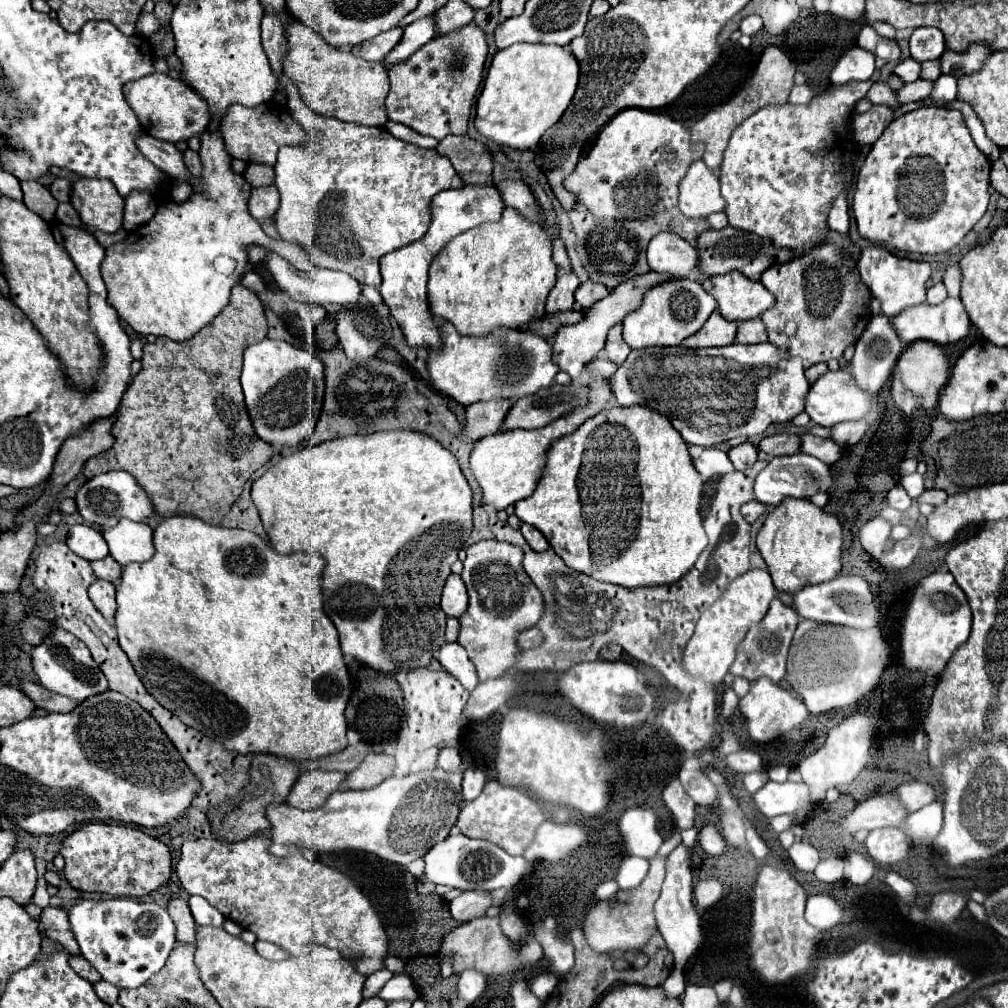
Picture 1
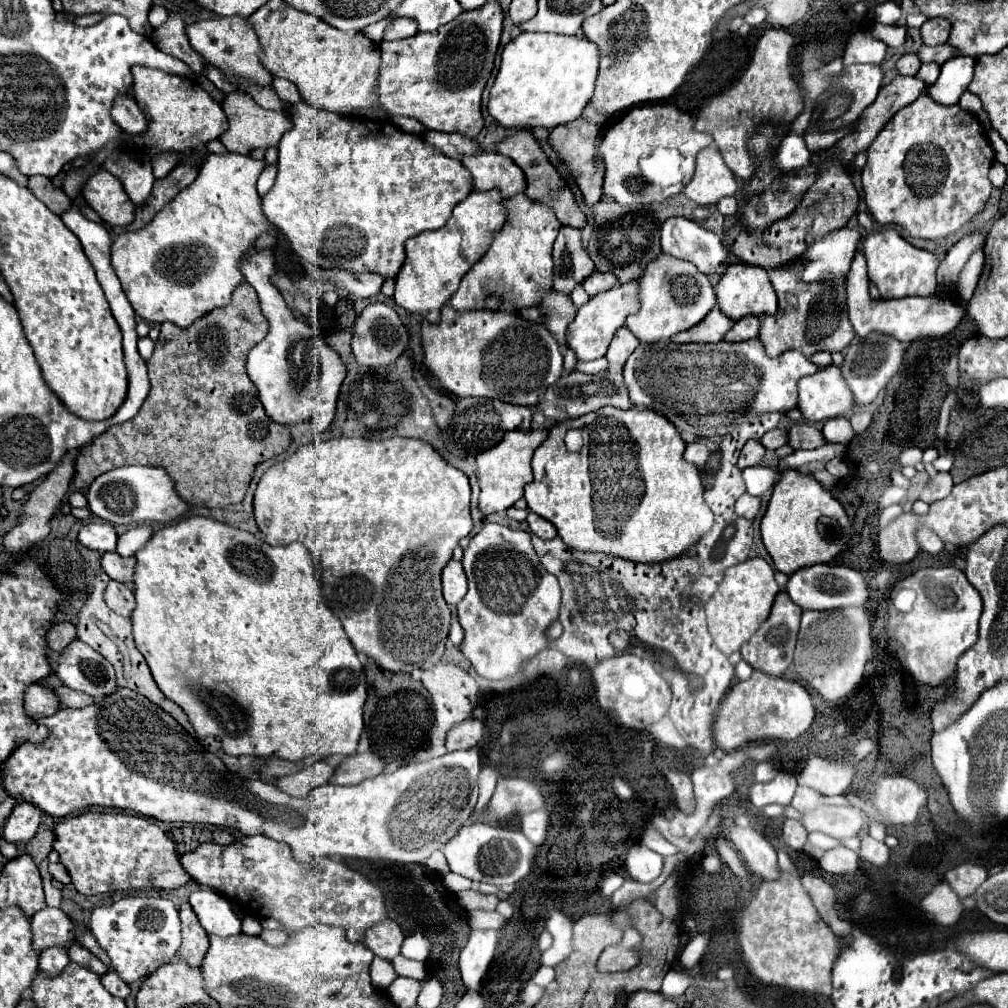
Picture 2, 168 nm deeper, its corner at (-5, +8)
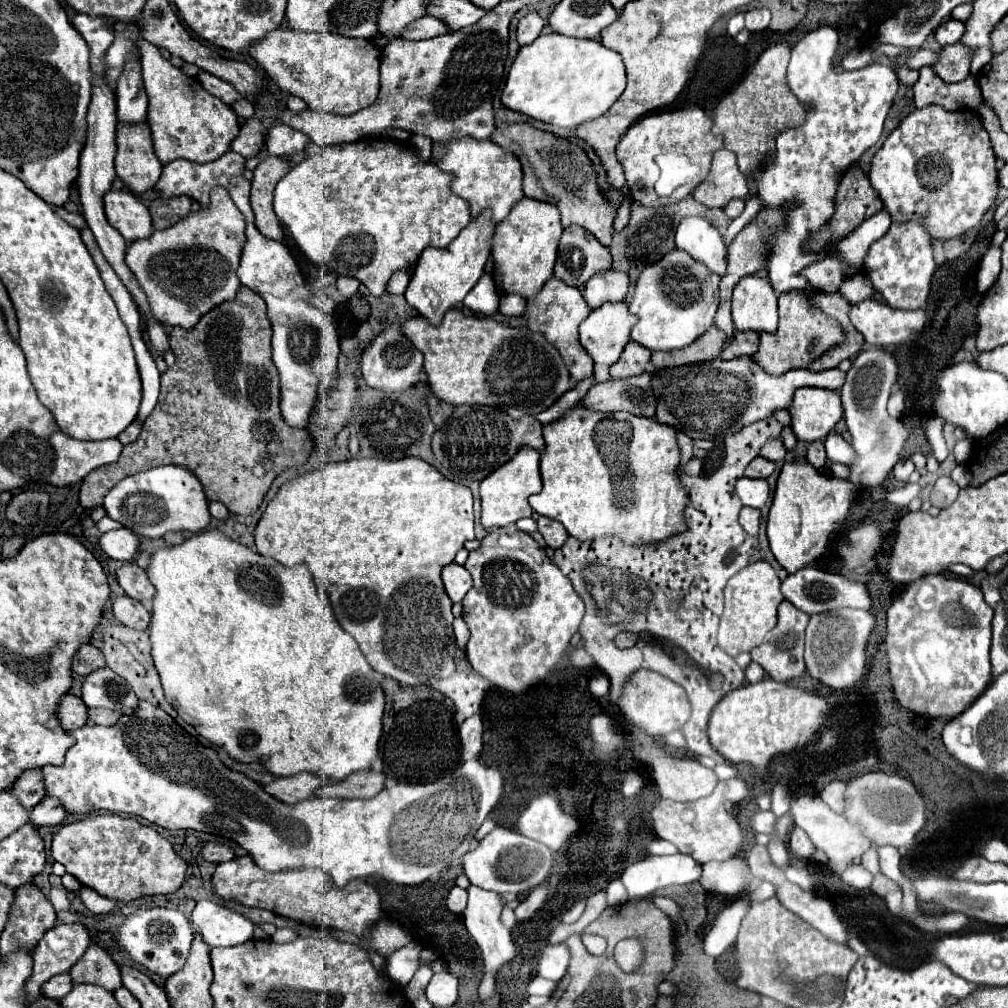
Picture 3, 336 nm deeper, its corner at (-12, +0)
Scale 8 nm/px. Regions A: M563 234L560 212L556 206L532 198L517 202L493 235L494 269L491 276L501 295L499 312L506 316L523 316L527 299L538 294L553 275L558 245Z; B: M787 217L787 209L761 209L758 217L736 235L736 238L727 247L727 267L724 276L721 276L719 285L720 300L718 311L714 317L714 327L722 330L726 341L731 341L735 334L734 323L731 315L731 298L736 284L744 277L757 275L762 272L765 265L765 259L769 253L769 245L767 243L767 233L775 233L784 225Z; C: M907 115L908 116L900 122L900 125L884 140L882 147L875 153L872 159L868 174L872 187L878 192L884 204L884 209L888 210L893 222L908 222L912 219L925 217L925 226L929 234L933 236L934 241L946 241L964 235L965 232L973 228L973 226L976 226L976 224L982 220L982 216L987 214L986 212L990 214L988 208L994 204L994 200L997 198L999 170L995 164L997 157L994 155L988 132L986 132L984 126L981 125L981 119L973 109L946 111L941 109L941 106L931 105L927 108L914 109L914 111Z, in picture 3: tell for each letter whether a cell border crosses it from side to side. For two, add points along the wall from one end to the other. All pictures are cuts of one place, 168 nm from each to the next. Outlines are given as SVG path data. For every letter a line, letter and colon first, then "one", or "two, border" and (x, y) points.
A: two, border (501, 295), (511, 292), (518, 293), (526, 299)
B: one
C: one

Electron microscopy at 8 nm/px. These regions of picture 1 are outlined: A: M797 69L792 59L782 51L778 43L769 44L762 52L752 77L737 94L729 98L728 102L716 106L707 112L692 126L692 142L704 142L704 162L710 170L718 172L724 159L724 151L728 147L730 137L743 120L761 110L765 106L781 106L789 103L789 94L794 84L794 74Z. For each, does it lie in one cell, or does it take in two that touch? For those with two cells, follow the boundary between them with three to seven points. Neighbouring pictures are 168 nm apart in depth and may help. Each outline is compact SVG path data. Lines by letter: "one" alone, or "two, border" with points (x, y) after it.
A: one

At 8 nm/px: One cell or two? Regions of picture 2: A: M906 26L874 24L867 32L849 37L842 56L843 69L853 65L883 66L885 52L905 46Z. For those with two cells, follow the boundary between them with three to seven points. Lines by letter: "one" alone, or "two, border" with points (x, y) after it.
A: two, border (868, 30), (874, 37), (882, 41), (889, 50)

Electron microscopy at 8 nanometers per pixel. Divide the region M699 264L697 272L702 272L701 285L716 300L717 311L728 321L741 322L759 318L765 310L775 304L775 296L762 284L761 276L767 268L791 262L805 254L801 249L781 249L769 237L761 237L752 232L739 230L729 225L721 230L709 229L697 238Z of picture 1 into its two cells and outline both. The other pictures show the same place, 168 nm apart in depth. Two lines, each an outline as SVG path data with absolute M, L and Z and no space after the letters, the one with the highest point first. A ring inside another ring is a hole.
M729 225L721 230L709 229L697 238L695 250L698 250L699 264L697 272L702 272L702 277L725 274L732 270L738 270L750 280L761 281L761 276L767 268L791 262L792 259L805 254L801 249L781 249L769 237L761 237L752 232L739 230Z
M738 270L704 277L701 285L716 300L718 313L728 321L759 318L775 304L775 296L762 281L750 280Z

